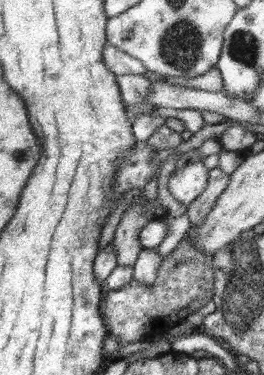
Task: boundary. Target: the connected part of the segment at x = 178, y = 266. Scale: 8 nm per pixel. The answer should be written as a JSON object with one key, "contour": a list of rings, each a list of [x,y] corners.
{"contour":[[[186,235],[178,246],[161,260],[158,278],[152,285],[132,280],[116,290],[105,290],[100,310],[108,334],[116,336],[120,347],[156,337],[204,306],[211,307],[214,294],[212,255],[191,245]]]}

